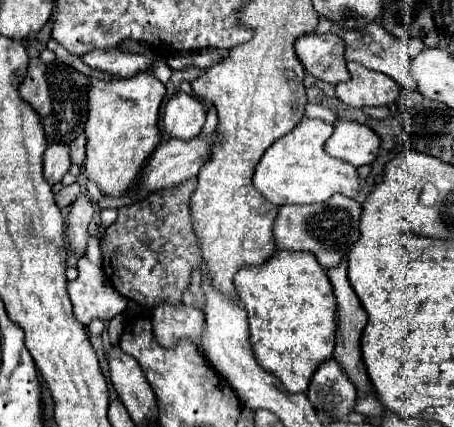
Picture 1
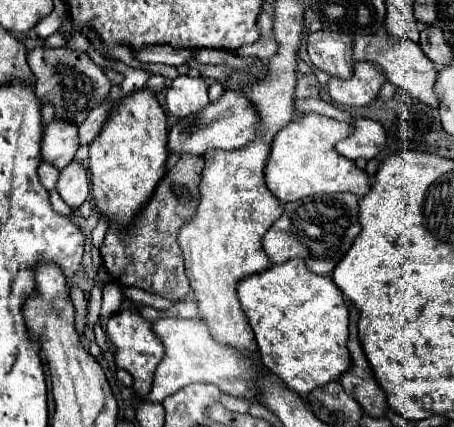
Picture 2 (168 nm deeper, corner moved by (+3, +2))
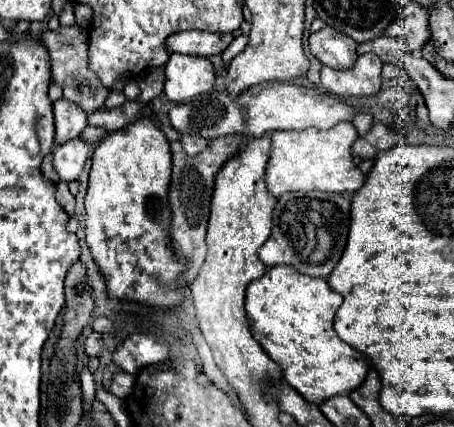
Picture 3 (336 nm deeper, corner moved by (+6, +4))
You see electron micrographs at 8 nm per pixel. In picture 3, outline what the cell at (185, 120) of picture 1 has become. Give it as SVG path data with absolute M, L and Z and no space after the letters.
M172 54L164 66L164 92L172 102L186 102L214 86L214 66L204 56Z

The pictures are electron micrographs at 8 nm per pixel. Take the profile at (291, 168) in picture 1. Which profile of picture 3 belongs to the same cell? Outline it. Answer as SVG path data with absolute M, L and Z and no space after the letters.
M340 122L330 130L276 130L270 134L272 150L266 166L266 188L280 198L284 192L336 192L354 194L364 184L364 174L352 160L352 144L358 138L352 122Z

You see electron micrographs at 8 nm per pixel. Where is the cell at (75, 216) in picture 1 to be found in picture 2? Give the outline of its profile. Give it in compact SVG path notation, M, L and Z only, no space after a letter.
M71 162L61 170L57 192L71 210L79 210L79 206L89 200L89 178L83 164Z

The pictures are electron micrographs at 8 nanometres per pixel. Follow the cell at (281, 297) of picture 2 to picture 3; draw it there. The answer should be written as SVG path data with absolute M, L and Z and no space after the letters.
M272 266L266 274L254 282L250 282L246 290L246 312L252 322L252 332L256 340L260 340L262 348L270 354L270 358L282 368L284 380L298 390L308 402L322 404L326 398L338 394L350 394L358 388L368 374L370 360L350 344L338 338L334 332L334 316L342 304L342 296L330 290L324 278L312 278L300 274L292 266Z

